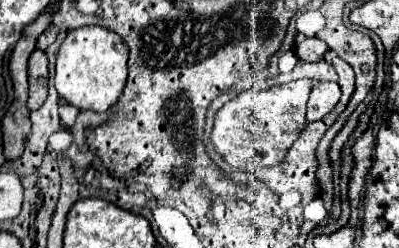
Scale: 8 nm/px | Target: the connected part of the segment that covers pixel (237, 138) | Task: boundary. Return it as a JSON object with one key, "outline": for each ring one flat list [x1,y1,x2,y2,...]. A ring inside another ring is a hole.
{"outline":[[303,78,275,86,267,92,247,90,239,94,235,100,227,102,215,116,213,144,217,152,233,168,239,168,243,172,251,172,257,166,279,164,307,124,305,112,313,86,315,86,313,80]]}

